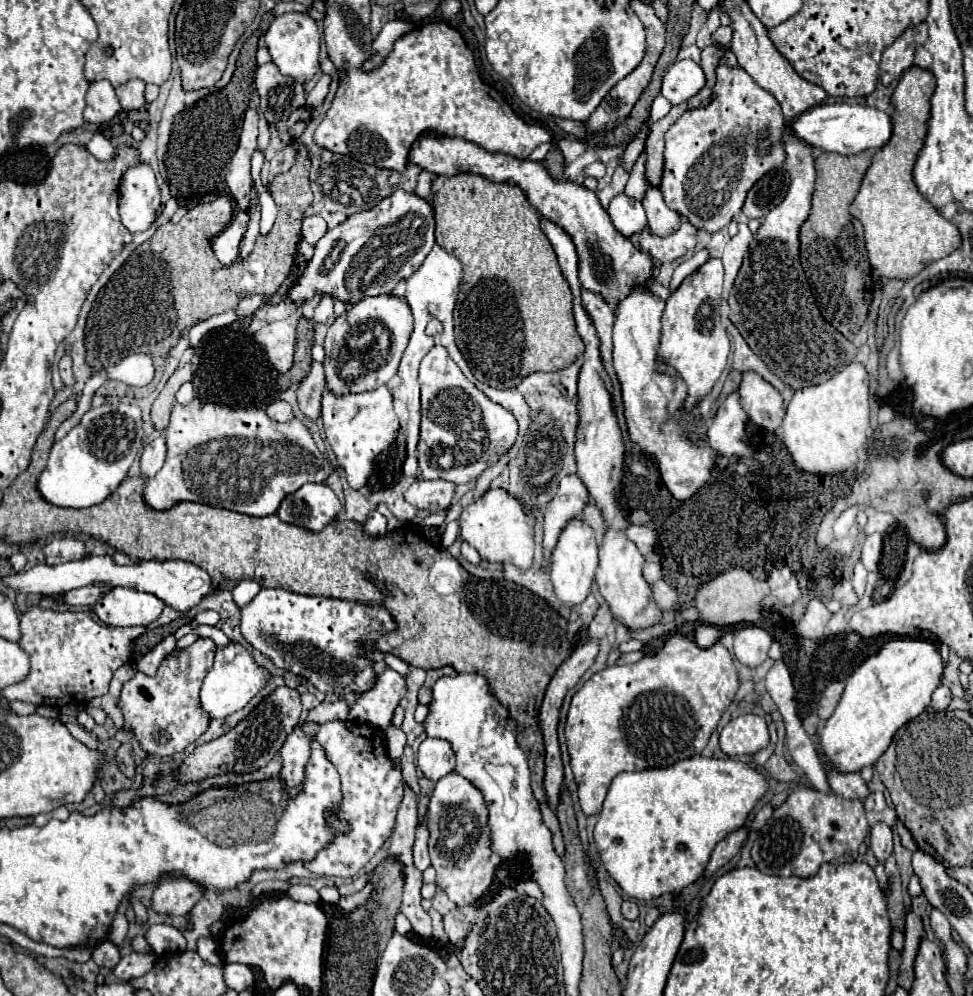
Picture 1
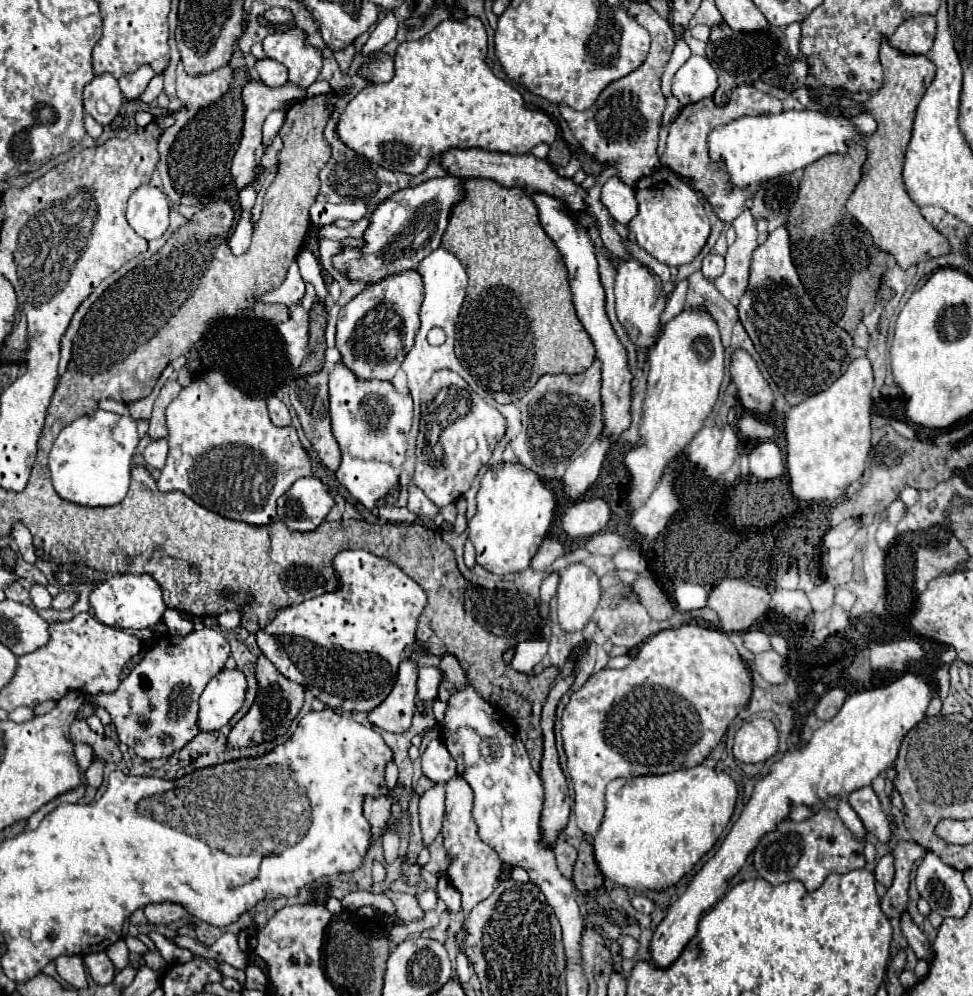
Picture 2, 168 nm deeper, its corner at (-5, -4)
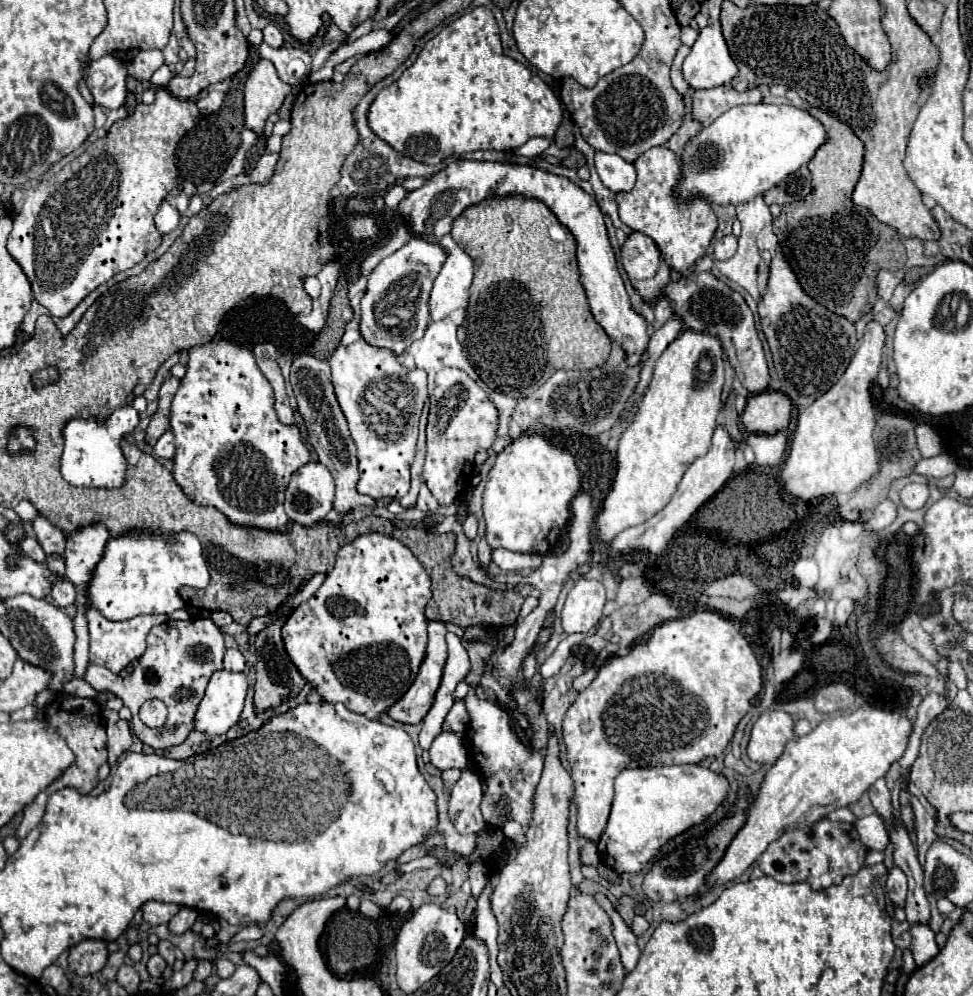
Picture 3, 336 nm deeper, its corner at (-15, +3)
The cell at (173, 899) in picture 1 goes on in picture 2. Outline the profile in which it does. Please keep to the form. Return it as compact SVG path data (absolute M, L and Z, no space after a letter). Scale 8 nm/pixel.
M163 901L163 903L149 903L145 907L145 915L149 919L149 923L153 925L167 925L173 923L177 919L187 917L187 909L179 903L171 903L171 901Z

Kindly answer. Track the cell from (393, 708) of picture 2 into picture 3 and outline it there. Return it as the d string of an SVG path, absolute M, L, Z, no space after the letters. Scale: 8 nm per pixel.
M433 620L429 622L429 644L423 666L417 674L413 686L405 692L405 696L389 708L389 716L403 724L419 724L429 708L435 702L435 692L441 686L443 666L447 660L447 644L445 644L445 622Z

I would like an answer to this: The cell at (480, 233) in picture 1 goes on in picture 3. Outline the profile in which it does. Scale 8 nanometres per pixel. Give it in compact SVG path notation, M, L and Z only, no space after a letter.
M521 196L487 198L481 204L469 206L461 216L457 216L453 220L451 236L459 244L459 248L471 256L471 260L475 264L475 278L471 284L471 300L467 306L467 318L459 326L459 342L461 342L463 350L467 352L467 360L471 362L471 366L475 368L479 378L491 390L501 392L501 394L511 396L511 398L525 398L525 396L531 396L541 384L545 384L557 370L591 370L591 368L599 368L605 364L605 360L609 358L609 352L611 352L611 338L595 322L595 318L589 310L589 302L587 302L583 284L579 280L579 268L577 268L577 258L575 258L575 248L577 248L575 238L565 226L559 224L557 216L543 202L533 200L533 198L521 198Z

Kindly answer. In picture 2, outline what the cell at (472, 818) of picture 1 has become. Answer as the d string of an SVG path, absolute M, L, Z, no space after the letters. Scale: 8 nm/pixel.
M457 775L445 783L445 821L443 821L443 843L449 855L449 867L447 867L447 879L451 885L461 893L463 913L467 915L477 903L487 899L499 885L503 863L497 857L497 853L485 845L477 833L477 823L473 819L473 791L467 785L467 781Z

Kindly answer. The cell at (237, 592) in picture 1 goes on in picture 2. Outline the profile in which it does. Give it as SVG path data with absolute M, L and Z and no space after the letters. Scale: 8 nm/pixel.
M241 609L225 611L225 613L221 613L221 615L217 617L219 625L225 627L225 629L233 629L233 627L237 627L237 625L241 623L241 619L243 619L243 611L241 611Z

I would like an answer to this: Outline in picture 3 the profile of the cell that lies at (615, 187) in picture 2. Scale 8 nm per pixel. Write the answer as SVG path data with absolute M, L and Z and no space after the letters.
M595 152L595 170L601 182L615 194L627 192L631 190L631 186L635 186L635 168L619 154Z

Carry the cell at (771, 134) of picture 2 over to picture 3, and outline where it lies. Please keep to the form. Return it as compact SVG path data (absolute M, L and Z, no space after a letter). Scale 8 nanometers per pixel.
M745 104L745 106L733 106L731 110L723 112L717 120L713 120L709 126L701 128L683 148L683 154L679 158L681 164L681 176L673 188L677 200L691 200L691 198L703 198L709 204L743 204L755 200L755 196L761 196L769 188L777 186L783 178L799 170L799 166L807 164L815 150L827 140L827 132L823 126L809 116L805 110L795 108L791 104Z

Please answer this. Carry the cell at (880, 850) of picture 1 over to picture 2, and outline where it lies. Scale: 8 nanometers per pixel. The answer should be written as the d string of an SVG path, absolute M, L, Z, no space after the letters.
M887 853L887 855L883 855L883 857L877 861L875 879L877 879L879 883L883 883L885 887L889 887L891 881L893 881L893 875L895 875L895 869L893 869L893 855Z

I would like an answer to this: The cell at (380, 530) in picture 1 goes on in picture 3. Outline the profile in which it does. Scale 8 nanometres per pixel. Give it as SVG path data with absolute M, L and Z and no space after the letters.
M359 338L349 346L339 346L329 358L329 366L331 366L331 382L335 388L337 402L349 422L349 432L357 446L357 460L361 474L357 484L359 494L367 494L375 500L385 496L401 500L409 492L409 466L415 458L419 416L427 400L427 374L423 370L409 370L401 366L391 350L373 346L363 338Z

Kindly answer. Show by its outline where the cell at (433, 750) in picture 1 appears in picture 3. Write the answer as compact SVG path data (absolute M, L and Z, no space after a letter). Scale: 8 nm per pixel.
M453 732L439 734L433 740L429 754L431 754L431 764L437 766L441 772L449 768L459 768L459 770L467 768L467 750Z

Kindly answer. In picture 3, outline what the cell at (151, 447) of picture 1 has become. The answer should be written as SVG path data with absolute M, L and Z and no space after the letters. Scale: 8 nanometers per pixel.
M165 432L165 434L157 440L157 444L153 446L153 450L155 450L155 454L157 454L159 458L173 458L173 454L175 454L173 434L171 434L171 432Z

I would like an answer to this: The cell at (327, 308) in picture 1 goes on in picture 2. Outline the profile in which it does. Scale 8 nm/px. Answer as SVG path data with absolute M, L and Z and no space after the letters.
M301 251L299 257L297 257L297 261L299 261L299 269L301 269L301 277L303 277L303 281L309 281L309 283L315 285L317 301L327 303L327 295L329 295L329 293L327 293L327 287L325 287L325 283L323 283L321 267L319 267L315 255L309 253L309 251Z

